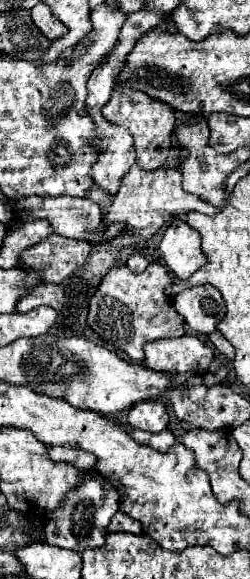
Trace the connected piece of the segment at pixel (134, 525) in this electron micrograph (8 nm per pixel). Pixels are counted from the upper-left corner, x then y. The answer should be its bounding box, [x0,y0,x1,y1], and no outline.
[109,511,141,533]

